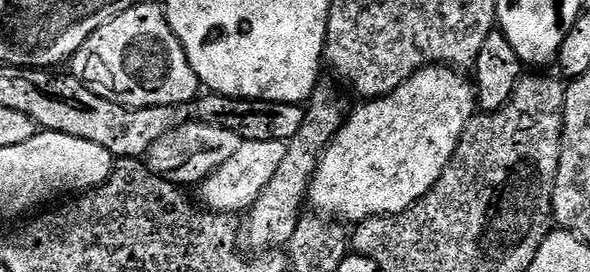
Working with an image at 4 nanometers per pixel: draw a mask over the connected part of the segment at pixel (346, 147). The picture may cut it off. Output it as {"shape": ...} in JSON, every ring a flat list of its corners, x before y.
{"shape":[[433,66,418,70,410,79,402,86,390,93,388,96,369,99,356,113,349,115,345,119,344,127,340,129,333,140,328,144,328,149,324,151,324,157,320,159,320,165,316,168,312,180,309,183,306,193,307,203,312,203,311,206,317,213,327,214,329,217,335,218,340,222,359,222,367,220,370,216,397,216,402,210,406,210,410,206,414,206,414,202,421,200,428,191,433,188,438,182,438,178,442,178,442,174,446,170,446,166,452,161,452,156,456,153,458,142,462,138,462,134,466,130,466,126,472,120,473,116,477,115,477,90,474,87,473,81,464,77,463,71,457,70,452,66]]}

